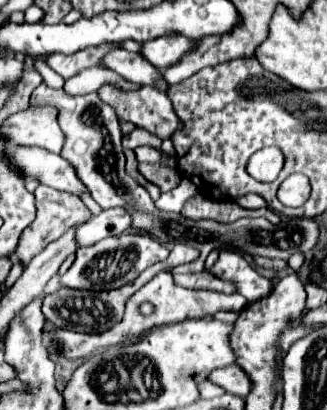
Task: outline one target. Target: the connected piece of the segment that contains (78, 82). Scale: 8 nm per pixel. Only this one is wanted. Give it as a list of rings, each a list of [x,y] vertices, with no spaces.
[[[90,67],[90,69],[82,69],[78,71],[74,77],[66,79],[64,83],[64,91],[68,91],[70,95],[86,95],[90,91],[100,89],[108,79],[112,79],[118,87],[140,87],[136,83],[128,85],[120,75],[116,75],[110,69],[102,69],[102,67]]]

